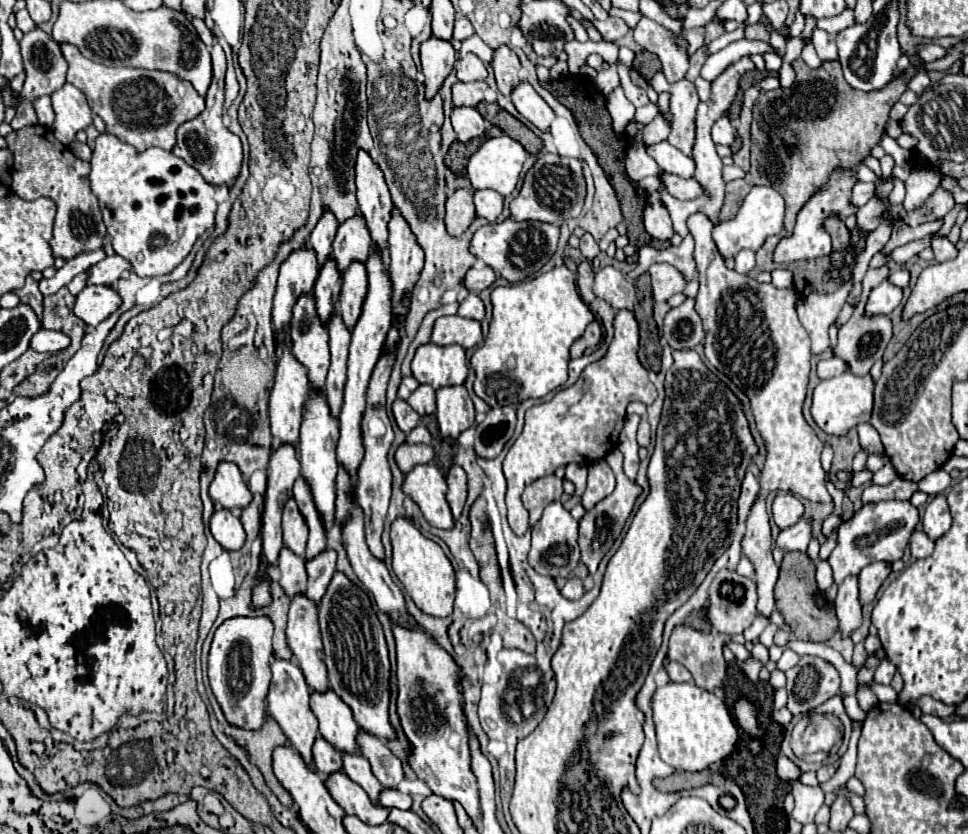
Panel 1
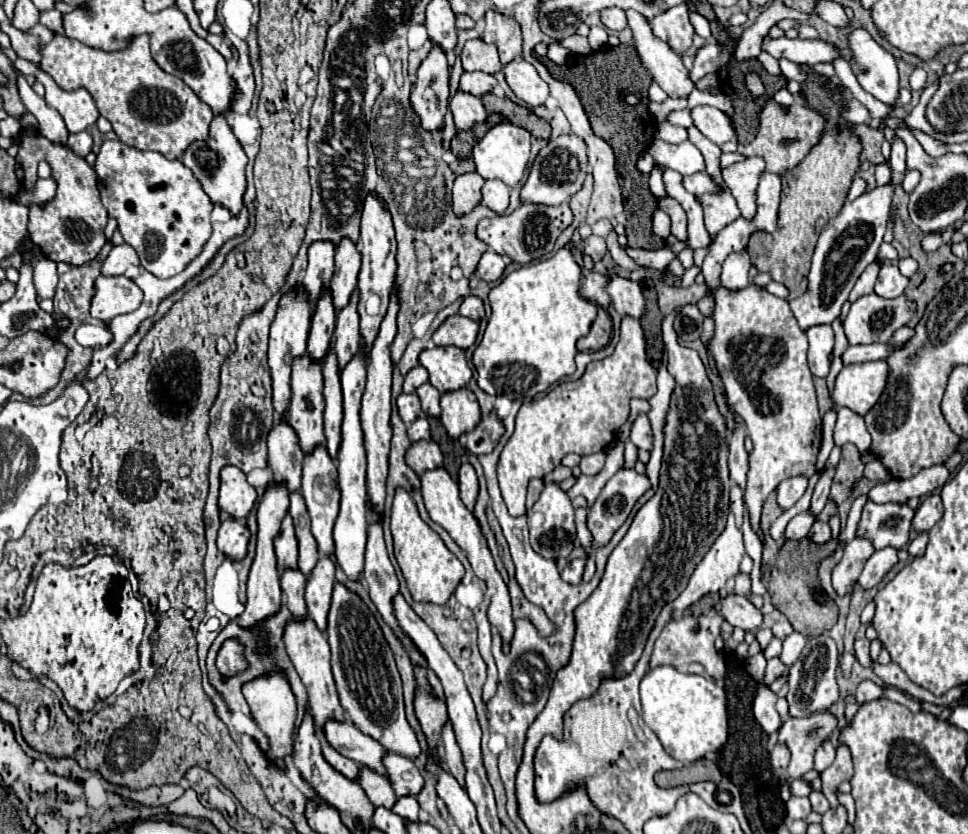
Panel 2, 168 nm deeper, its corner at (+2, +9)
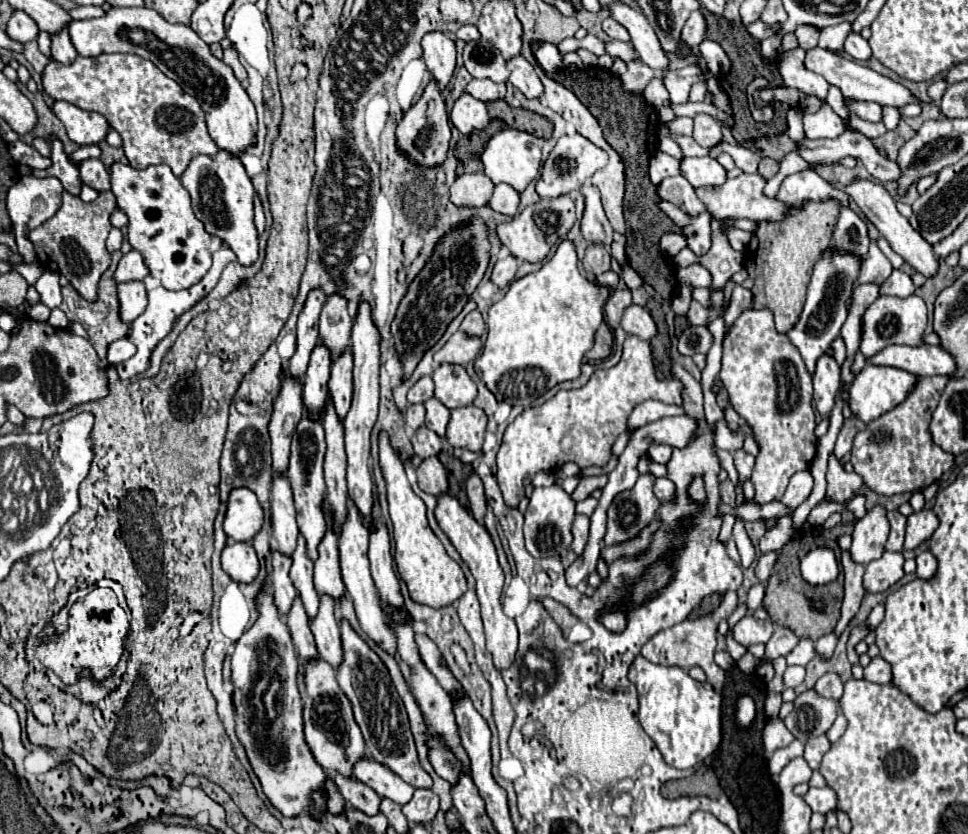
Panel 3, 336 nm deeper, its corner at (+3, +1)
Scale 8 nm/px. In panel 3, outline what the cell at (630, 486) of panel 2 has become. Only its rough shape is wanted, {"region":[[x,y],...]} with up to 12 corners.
{"region":[[639,475],[633,489],[607,511],[605,545],[619,545],[649,525],[661,505],[655,475]]}

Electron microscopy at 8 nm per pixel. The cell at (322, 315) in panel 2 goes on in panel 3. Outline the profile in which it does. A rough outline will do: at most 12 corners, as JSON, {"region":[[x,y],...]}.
{"region":[[319,343],[303,377],[303,405],[321,419],[329,399],[329,349]]}

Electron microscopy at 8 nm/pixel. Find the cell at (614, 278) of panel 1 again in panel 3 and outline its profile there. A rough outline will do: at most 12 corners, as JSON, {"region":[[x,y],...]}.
{"region":[[639,305],[625,309],[621,327],[625,333],[651,341],[657,325]]}

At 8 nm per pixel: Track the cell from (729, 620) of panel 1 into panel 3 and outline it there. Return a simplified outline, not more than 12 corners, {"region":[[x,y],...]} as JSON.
{"region":[[747,615],[733,627],[741,645],[767,643],[775,627],[771,619]]}

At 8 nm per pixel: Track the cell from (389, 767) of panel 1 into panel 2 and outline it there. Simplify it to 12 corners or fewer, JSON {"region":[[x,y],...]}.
{"region":[[386,753],[386,779],[394,793],[416,795],[422,775],[410,757]]}

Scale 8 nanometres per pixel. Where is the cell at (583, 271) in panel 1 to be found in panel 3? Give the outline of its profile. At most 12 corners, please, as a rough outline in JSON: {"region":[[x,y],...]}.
{"region":[[615,289],[605,303],[605,323],[619,327],[631,305],[631,291]]}

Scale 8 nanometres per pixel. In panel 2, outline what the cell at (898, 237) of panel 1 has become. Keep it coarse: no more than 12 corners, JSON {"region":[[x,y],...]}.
{"region":[[878,259],[858,277],[850,301],[874,291],[880,269]]}

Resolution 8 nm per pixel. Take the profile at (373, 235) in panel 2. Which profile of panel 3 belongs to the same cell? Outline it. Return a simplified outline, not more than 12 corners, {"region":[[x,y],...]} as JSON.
{"region":[[353,323],[353,403],[343,421],[349,499],[369,529],[369,435],[379,405],[379,333]]}

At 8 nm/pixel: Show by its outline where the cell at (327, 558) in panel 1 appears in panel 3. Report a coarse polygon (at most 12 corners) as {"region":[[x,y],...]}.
{"region":[[321,597],[311,619],[321,659],[341,665],[341,631],[333,617],[333,599]]}

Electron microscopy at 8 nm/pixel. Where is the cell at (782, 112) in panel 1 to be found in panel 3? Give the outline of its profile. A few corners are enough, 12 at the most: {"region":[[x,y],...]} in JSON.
{"region":[[803,203],[759,223],[745,251],[753,307],[777,333],[801,315],[839,205]]}

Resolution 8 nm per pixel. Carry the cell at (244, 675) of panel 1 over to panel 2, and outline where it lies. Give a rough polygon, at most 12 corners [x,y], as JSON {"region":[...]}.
{"region":[[236,637],[222,643],[216,669],[230,679],[248,669]]}

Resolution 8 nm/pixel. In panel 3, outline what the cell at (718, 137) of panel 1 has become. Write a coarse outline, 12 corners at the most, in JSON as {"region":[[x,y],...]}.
{"region":[[695,115],[693,139],[701,147],[721,141],[711,115]]}

